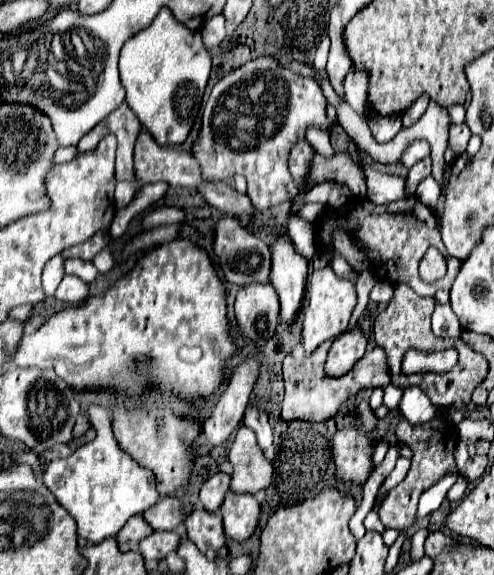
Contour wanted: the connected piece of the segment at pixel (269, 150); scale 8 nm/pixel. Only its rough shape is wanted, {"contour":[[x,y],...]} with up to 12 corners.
{"contour":[[270,56],[216,82],[190,154],[254,208],[300,192],[290,150],[328,128],[316,80]]}

